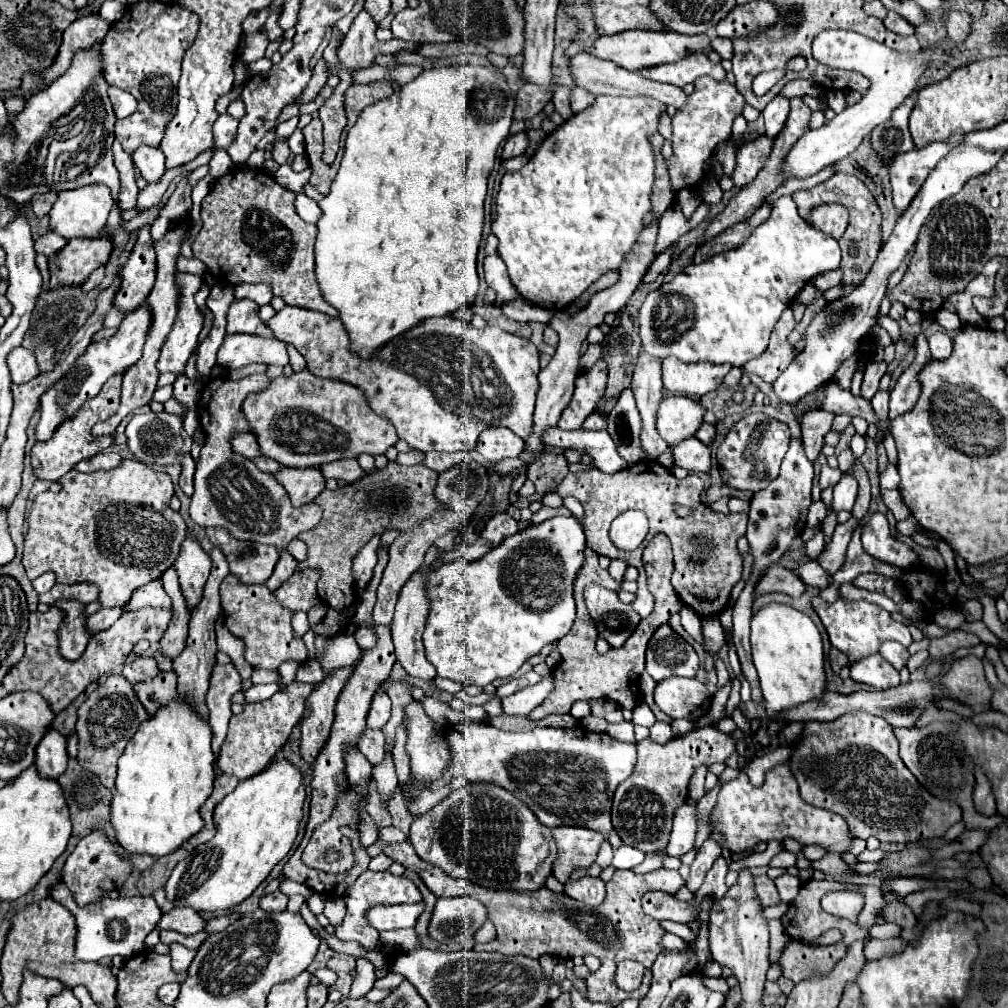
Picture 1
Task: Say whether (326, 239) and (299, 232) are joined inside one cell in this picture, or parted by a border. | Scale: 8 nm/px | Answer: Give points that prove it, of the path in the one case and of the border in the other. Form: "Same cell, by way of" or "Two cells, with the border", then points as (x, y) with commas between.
Two cells, with the border (316, 224), (317, 237), (314, 245), (315, 278), (323, 298), (333, 308), (338, 310), (338, 317)

